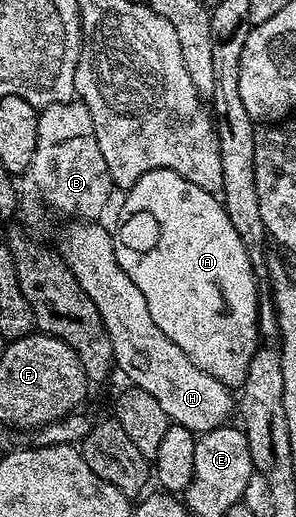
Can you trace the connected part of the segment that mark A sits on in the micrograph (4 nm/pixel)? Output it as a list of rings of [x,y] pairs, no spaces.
[[[156,169],[139,178],[124,194],[117,229],[112,230],[115,259],[127,271],[127,279],[143,291],[151,319],[159,323],[159,331],[175,343],[207,375],[219,383],[240,387],[247,379],[247,367],[259,346],[257,326],[257,294],[259,280],[252,273],[247,251],[231,225],[227,211],[214,194],[195,187],[183,175],[170,169]]]

